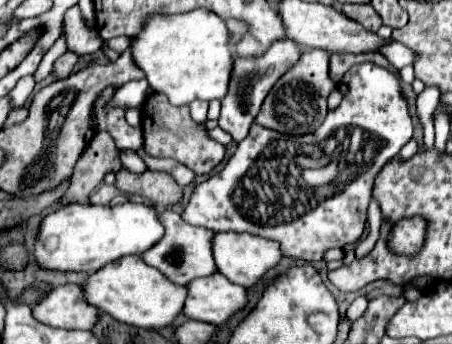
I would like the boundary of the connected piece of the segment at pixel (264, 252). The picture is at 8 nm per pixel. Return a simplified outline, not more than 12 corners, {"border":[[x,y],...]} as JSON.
{"border":[[213,238],[219,272],[245,288],[281,262],[275,240]]}

